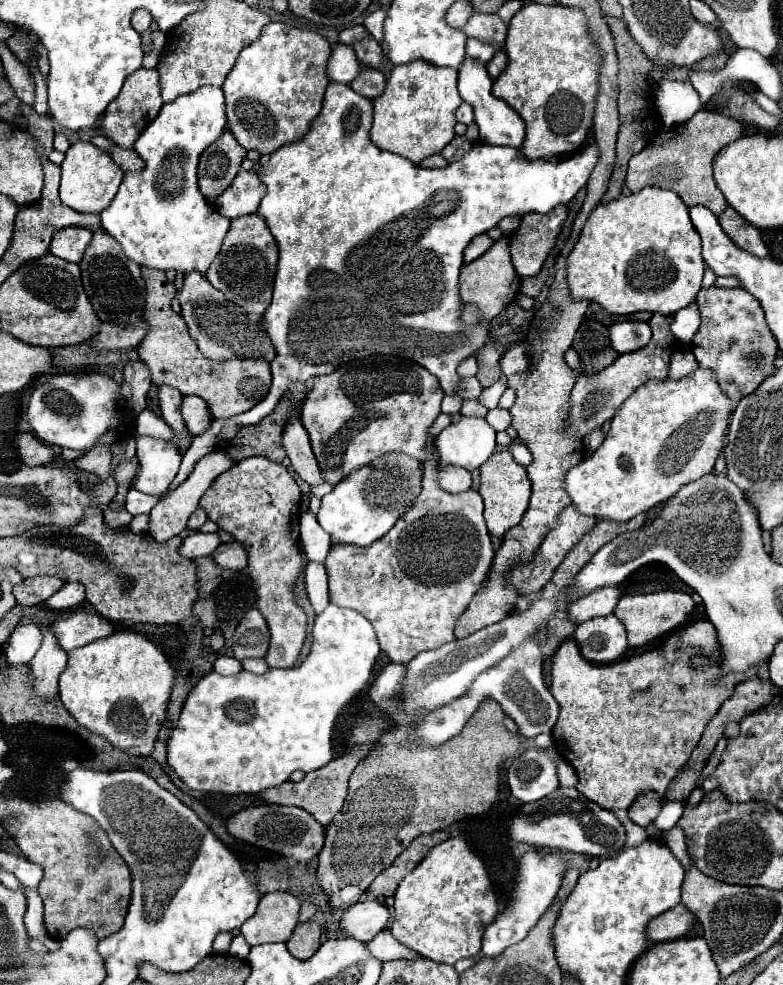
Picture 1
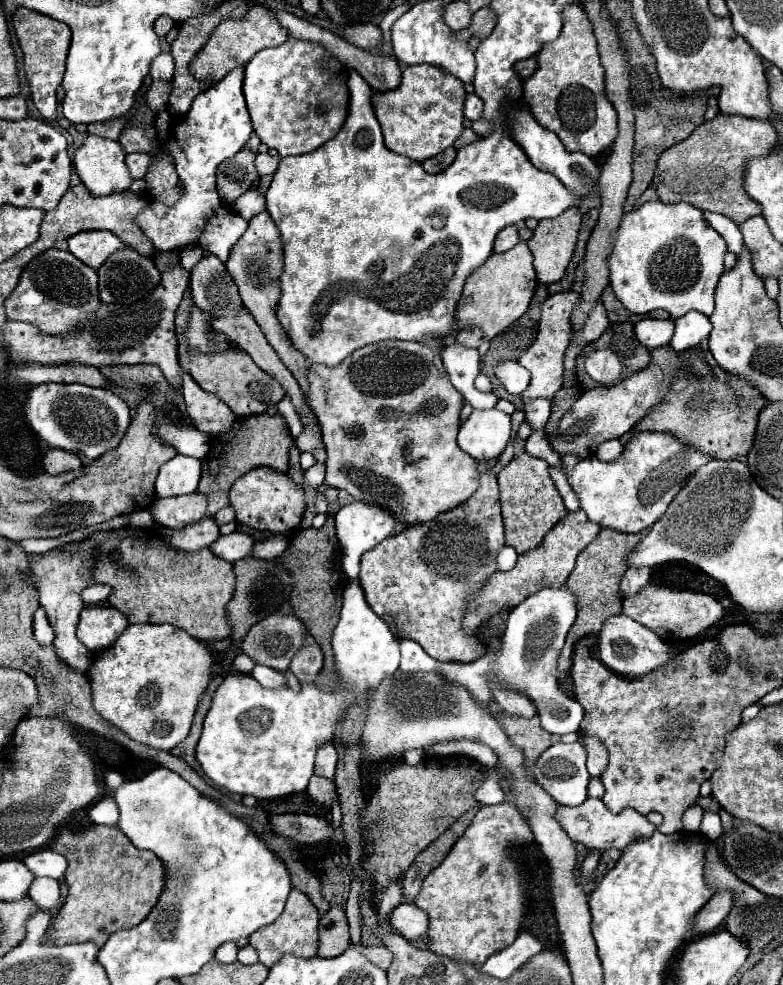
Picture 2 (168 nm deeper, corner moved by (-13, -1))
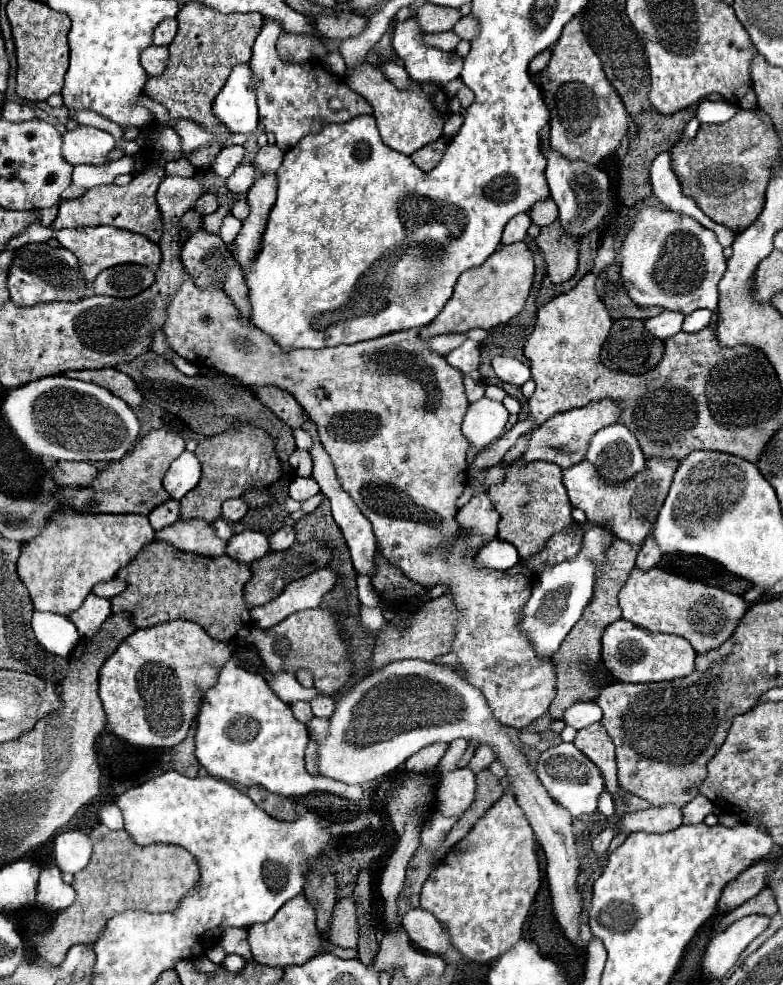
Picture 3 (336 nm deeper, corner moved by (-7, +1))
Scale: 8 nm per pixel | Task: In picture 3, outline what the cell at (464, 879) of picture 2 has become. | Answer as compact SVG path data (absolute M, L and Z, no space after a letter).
M510 789L502 795L502 799L498 799L498 803L494 803L494 807L486 811L484 819L478 819L472 831L460 843L456 843L430 873L420 893L420 907L430 911L434 917L440 919L442 925L446 925L454 947L464 957L478 963L490 963L512 949L522 937L522 925L540 889L540 879L542 877L536 857L536 837L524 811L516 803L514 791Z

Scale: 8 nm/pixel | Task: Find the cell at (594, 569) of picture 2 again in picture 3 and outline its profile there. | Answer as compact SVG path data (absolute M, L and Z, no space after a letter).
M614 539L614 547L610 547L610 551L608 551L608 563L598 575L598 587L596 587L596 593L594 593L590 607L586 607L582 619L576 623L576 627L568 633L568 637L564 639L560 649L554 653L554 663L556 663L556 671L558 671L558 685L556 685L556 697L550 705L552 719L564 719L564 711L570 705L580 703L580 701L594 701L598 697L602 685L594 681L592 671L602 665L600 639L602 639L604 629L610 623L622 619L622 613L618 607L618 593L624 587L630 571L636 565L638 551L640 551L640 547L630 547L630 543L626 543L622 539Z

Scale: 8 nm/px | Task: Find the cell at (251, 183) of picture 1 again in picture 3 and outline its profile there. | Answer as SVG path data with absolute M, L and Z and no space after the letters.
M240 197L240 199L234 203L234 207L232 207L232 215L238 217L240 221L244 221L244 219L248 217L248 213L250 213L250 205L248 205L248 201L246 201L244 197Z

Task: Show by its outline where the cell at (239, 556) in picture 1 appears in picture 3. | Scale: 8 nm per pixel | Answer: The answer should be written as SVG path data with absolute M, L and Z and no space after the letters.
M286 523L286 527L282 527L280 531L276 531L270 537L270 547L272 551L286 551L288 547L292 547L296 543L296 531L292 527L292 523Z

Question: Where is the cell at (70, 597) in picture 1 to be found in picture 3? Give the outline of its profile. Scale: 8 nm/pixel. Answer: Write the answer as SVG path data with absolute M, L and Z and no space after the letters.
M114 577L114 579L110 579L110 581L98 583L98 585L92 589L92 593L100 595L100 597L106 597L106 599L112 599L112 597L120 595L124 589L126 589L126 581Z

